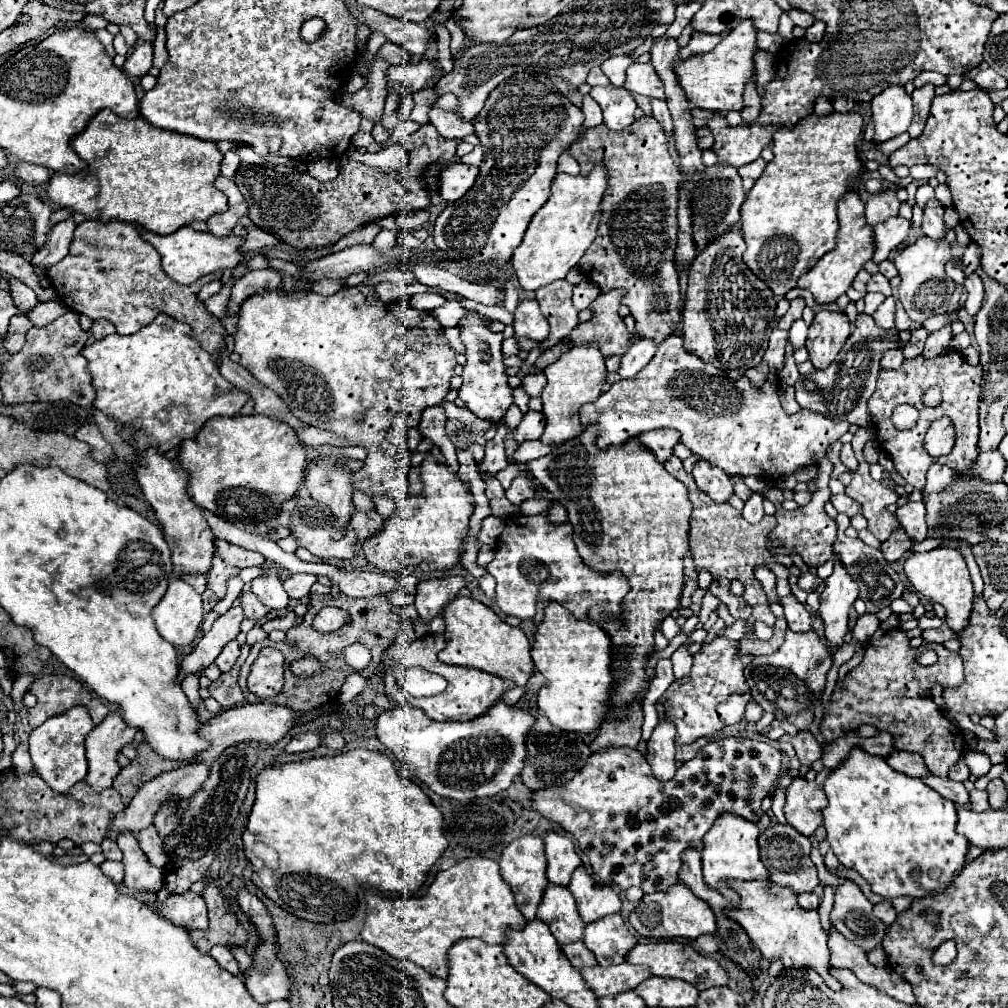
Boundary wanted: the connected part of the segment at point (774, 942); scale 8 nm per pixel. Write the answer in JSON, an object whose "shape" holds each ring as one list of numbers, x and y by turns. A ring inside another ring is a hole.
{"shape":[[733,882,733,888,737,890,741,902,733,904,731,910,725,910,729,918,735,918,735,922,747,932,753,946,761,950,761,954,769,960,781,958,785,968,813,968,827,986,833,986,833,990,841,990,841,984,833,980,829,974,829,948,827,948,827,934,823,932,819,924,817,910,803,910,797,904,797,896,793,890,785,890,773,882]]}

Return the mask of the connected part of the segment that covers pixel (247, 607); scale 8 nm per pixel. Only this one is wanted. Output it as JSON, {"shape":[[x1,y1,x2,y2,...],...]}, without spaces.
{"shape":[[241,592,241,596,239,596,237,600,239,600,245,616,247,616,247,618,253,618,253,620,257,620,257,622,265,620,267,614,271,612,267,606,263,606,263,604,257,600,257,596,255,596,253,592]]}

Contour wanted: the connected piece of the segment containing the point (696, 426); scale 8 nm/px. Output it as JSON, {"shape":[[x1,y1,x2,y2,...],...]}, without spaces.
{"shape":[[675,334,675,336,669,336,663,344,659,344,653,360,635,378,615,382,609,388,609,392,601,394,591,404,585,404,581,408,581,426,583,430,587,426,597,426,595,444,601,450,615,446,615,444,623,444,629,438,641,432,647,432,647,430,675,428,681,432,681,442,693,454,699,454,711,464,717,464,729,478,731,476,741,476,741,478,757,476,769,482,777,482,801,466,817,464,825,456,825,448,831,442,839,440,849,430,849,422,835,422,811,410,799,410,793,416,785,414,777,392,779,392,779,386,771,382,765,382,757,390,751,386,747,376,743,376,737,382,715,376,709,368,705,368,701,358,687,354,683,350,683,338]]}

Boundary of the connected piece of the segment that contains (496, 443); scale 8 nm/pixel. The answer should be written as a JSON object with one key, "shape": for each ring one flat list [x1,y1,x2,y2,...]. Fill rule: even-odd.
{"shape":[[501,424,497,426,497,434,493,440,489,440,485,444,485,458,477,464,479,472,483,474,491,474,495,476,499,470,507,468,507,460,505,460,505,444,503,444,503,438,507,436,507,426]]}

